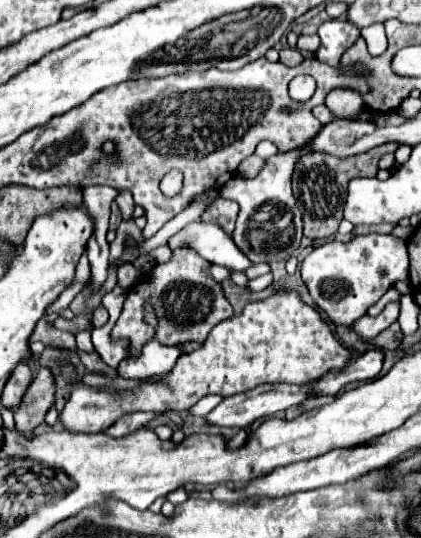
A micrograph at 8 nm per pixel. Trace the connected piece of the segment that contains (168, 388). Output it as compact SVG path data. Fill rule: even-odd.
M285 288L265 300L247 304L241 316L217 324L207 336L207 342L193 352L183 354L169 374L151 376L135 390L117 392L77 384L65 404L61 422L71 432L103 432L127 414L145 410L181 412L209 394L225 398L251 390L263 382L311 384L331 370L345 368L349 360L351 350L335 338L321 314L301 300L299 292Z

